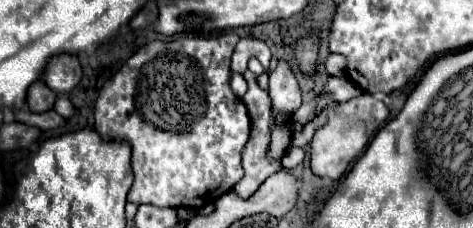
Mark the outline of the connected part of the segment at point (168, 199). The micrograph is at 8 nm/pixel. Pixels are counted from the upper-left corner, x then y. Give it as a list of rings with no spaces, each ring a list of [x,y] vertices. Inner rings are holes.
[[[225,33],[216,37],[204,37],[198,34],[185,34],[182,38],[170,40],[170,42],[162,42],[162,40],[154,40],[148,42],[146,46],[142,46],[134,56],[130,56],[126,60],[126,64],[114,74],[114,78],[110,78],[96,100],[96,110],[94,110],[94,130],[102,136],[102,140],[118,140],[118,142],[128,142],[132,148],[132,172],[134,172],[134,182],[132,188],[128,192],[128,202],[134,204],[154,204],[160,208],[202,208],[204,204],[214,202],[216,198],[220,198],[222,194],[226,194],[228,190],[232,190],[232,186],[242,178],[242,164],[240,164],[240,154],[248,142],[250,136],[250,118],[248,118],[248,110],[244,106],[244,102],[230,90],[230,56],[238,44],[238,34]]]

